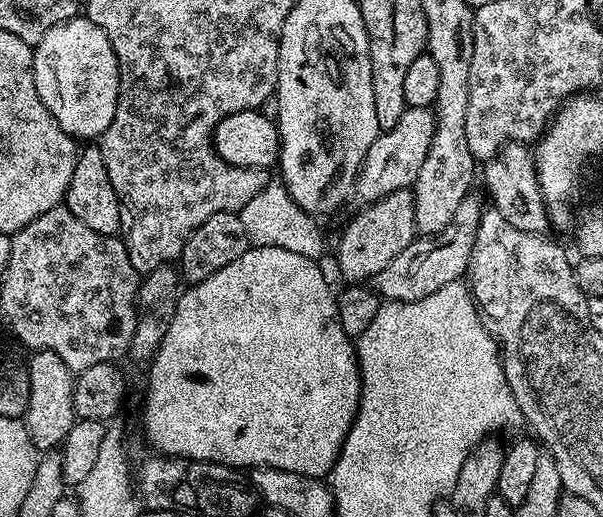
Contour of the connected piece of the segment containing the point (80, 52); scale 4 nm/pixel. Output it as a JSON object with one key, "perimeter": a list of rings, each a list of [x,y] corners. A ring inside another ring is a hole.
{"perimeter":[[[76,17],[53,25],[41,41],[34,44],[35,60],[33,61],[33,77],[37,85],[37,93],[53,113],[57,125],[65,129],[76,141],[95,141],[109,129],[113,121],[113,113],[117,113],[117,97],[119,96],[119,62],[113,53],[113,45],[109,45],[109,37],[93,21],[86,17]]]}

